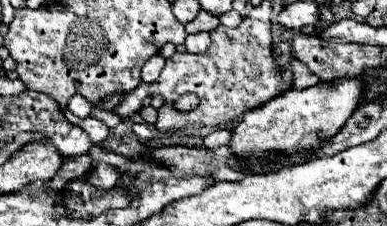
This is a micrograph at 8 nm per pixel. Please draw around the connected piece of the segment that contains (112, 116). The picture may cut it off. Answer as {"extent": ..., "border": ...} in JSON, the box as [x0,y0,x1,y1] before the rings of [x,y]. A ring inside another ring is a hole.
{"extent":[90,107,122,129],"border":[[[96,107],[93,108],[90,116],[103,121],[110,129],[114,128],[122,121],[122,118],[116,113],[98,109]]]}

